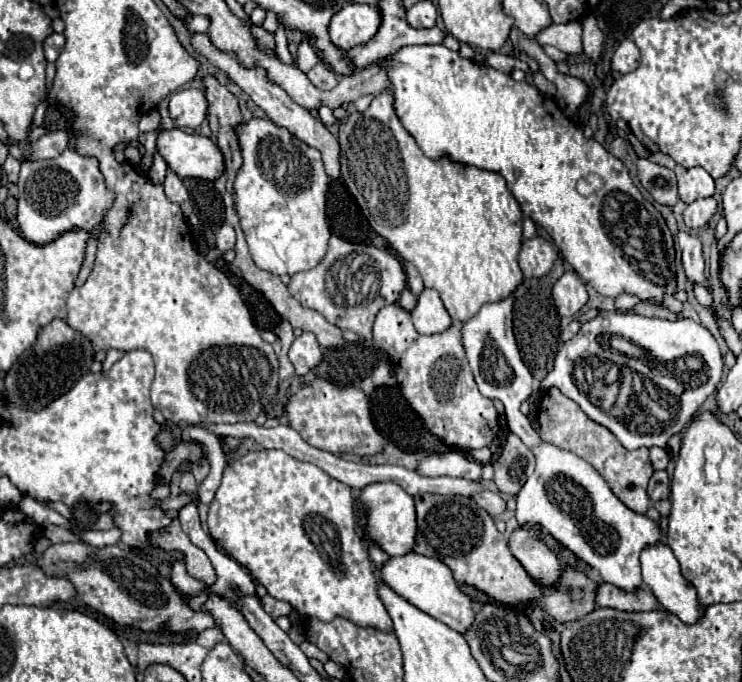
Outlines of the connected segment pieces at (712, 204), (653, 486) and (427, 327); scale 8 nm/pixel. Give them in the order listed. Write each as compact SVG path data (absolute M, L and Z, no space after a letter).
M712 197L696 199L690 205L686 205L686 209L684 209L684 223L686 223L686 227L696 231L696 229L704 227L716 211L718 211L718 205L716 205L716 201Z
M662 469L654 471L654 475L650 477L650 483L648 483L648 497L652 501L670 497L670 477L666 471L662 471Z
M424 289L418 295L418 305L412 311L412 321L418 333L422 335L434 335L442 333L452 325L452 319L440 299L440 295L434 289Z

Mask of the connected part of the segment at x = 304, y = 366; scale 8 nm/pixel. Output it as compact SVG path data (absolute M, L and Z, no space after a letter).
M300 333L288 351L288 359L294 365L296 375L306 375L322 359L322 349L318 347L316 337L312 333Z

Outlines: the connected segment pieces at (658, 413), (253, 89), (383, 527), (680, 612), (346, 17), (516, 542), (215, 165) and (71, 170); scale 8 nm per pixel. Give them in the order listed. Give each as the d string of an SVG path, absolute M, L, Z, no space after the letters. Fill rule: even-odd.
M600 309L594 319L582 323L580 331L570 341L564 343L564 347L556 355L554 369L546 375L546 379L542 381L540 387L542 389L558 387L566 397L576 401L592 421L610 429L626 449L654 447L654 445L666 447L668 439L676 433L682 433L686 429L686 425L690 423L690 419L694 417L694 413L702 407L706 397L714 393L714 389L718 387L718 383L722 379L722 371L724 371L724 361L722 361L720 347L718 347L716 339L712 337L712 333L708 329L704 329L700 323L696 323L692 319L684 319L684 317L668 321L668 319L652 319L652 317L634 315L634 313ZM592 357L616 363L618 367L628 367L636 375L632 393L628 397L618 397L610 411L604 411L602 405L596 405L588 399L590 393L586 391L586 385L584 385L586 377L582 375L580 365L588 363Z
M192 33L192 47L194 47L196 53L200 53L202 57L206 57L208 63L212 63L216 69L224 71L244 93L248 93L248 95L252 97L252 101L254 101L258 107L262 107L262 109L266 111L266 115L268 115L276 125L280 125L280 127L284 125L284 127L286 127L290 133L294 133L300 141L316 147L316 149L322 153L326 173L328 173L330 177L334 177L334 179L340 177L340 161L338 161L340 147L338 147L336 137L324 127L324 123L320 121L320 117L316 117L316 115L312 115L308 109L296 105L296 103L288 97L288 93L286 93L284 89L280 89L280 85L268 81L268 75L264 73L264 69L260 69L260 67L248 69L248 67L240 65L238 57L236 57L234 53L224 53L222 49L216 49L216 45L212 45L212 39L208 37L208 33Z
M372 483L366 485L358 493L360 503L366 507L366 511L358 511L360 519L366 519L364 527L358 527L358 533L362 541L376 543L382 551L388 555L406 555L414 551L416 545L416 511L414 511L414 499L396 483Z
M658 541L656 545L648 545L642 549L640 553L640 567L642 567L642 581L644 585L654 593L654 597L658 599L658 603L678 615L684 623L692 625L700 619L702 611L704 611L704 605L698 603L698 597L696 597L696 589L692 587L692 583L688 583L682 573L680 573L680 565L672 553L672 549L668 549L668 545L664 545L662 541Z
M346 3L338 13L334 13L328 33L330 41L348 51L356 45L368 43L380 27L380 11L376 5Z
M520 527L510 537L510 549L536 583L542 587L552 587L558 583L564 567L538 537Z
M182 129L158 131L156 151L178 177L214 181L224 169L224 159L218 145L200 133L190 135Z
M70 147L65 149L65 159L60 157L58 163L52 161L24 161L20 169L20 179L18 179L18 225L26 241L32 241L36 245L46 245L54 241L60 233L72 231L72 229L84 229L92 231L102 223L104 213L110 209L114 201L114 193L106 189L104 177L98 169L98 161L94 157L82 157Z

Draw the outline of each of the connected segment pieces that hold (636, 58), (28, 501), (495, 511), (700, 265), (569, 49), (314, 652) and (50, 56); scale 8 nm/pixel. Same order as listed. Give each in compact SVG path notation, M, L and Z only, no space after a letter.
M624 39L618 49L614 51L614 57L612 57L612 69L618 71L618 73L630 73L638 67L640 63L640 51L638 47L634 45L634 41L630 39Z
M24 497L18 507L20 507L26 515L30 515L38 525L42 525L42 527L46 527L46 525L60 525L60 527L66 527L66 529L72 527L66 517L62 517L60 513L56 513L54 509L50 509L50 507L46 507L46 505L40 505L40 503L34 501L32 497Z
M482 491L482 493L478 493L478 495L474 495L476 497L476 503L482 507L482 509L486 509L490 515L502 515L504 511L506 511L506 501L498 495L498 493L492 493L492 491Z
M678 231L678 245L682 249L682 267L690 281L708 287L704 277L704 259L702 259L702 245L696 237L688 235L686 231Z
M564 23L564 25L548 25L544 27L534 41L540 45L554 45L568 55L582 53L582 27L580 23Z
M304 641L304 643L300 645L300 649L306 653L306 657L308 657L308 659L318 659L318 661L322 661L322 663L326 663L326 661L328 661L328 655L326 655L324 651L316 649L316 645L312 645L310 641Z
M52 33L44 41L44 55L48 61L56 61L58 55L64 49L64 35L62 33Z

